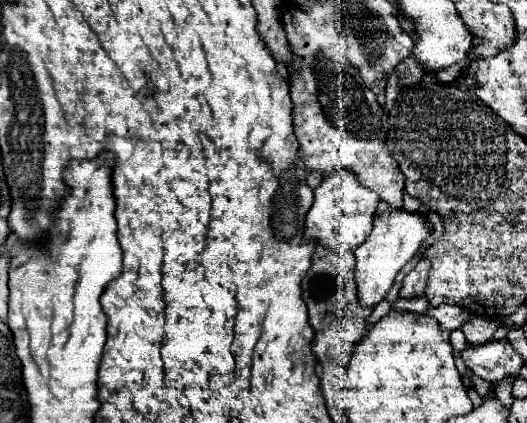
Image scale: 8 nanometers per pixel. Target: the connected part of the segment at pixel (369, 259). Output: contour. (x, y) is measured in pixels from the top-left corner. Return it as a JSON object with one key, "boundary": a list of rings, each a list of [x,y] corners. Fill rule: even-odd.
{"boundary":[[[386,201],[378,203],[376,215],[374,215],[374,229],[366,237],[362,245],[356,247],[356,285],[358,285],[358,301],[368,307],[368,305],[378,305],[386,293],[390,291],[394,277],[398,271],[418,253],[422,247],[422,241],[430,237],[434,231],[430,219],[422,213],[410,213],[404,207],[396,209],[390,207]]]}

